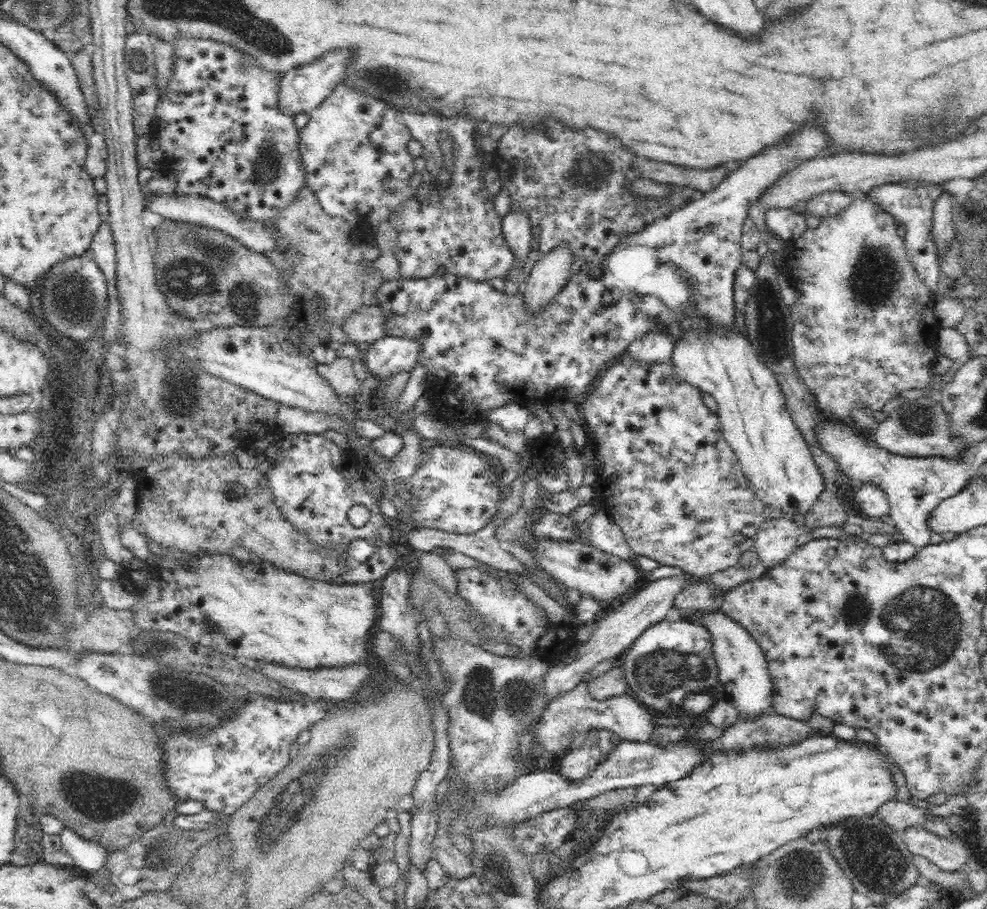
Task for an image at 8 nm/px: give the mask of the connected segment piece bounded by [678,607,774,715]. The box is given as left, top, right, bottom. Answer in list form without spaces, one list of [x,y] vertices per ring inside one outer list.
[[[678,609],[682,618],[692,623],[704,626],[711,635],[713,656],[718,669],[719,680],[726,687],[728,697],[738,703],[740,715],[753,715],[774,710],[772,706],[772,685],[768,679],[766,663],[756,640],[748,633],[748,630],[734,618],[725,614],[720,609]]]

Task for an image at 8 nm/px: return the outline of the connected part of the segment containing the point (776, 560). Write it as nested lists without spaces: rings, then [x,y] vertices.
[[[787,517],[764,521],[755,534],[753,546],[753,549],[760,559],[760,563],[764,565],[767,570],[780,566],[797,548],[795,542],[800,532],[801,529],[795,525],[792,519],[788,519]]]

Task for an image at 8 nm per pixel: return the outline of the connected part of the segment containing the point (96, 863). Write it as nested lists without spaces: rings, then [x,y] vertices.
[[[64,828],[60,836],[63,848],[73,858],[74,870],[82,870],[90,874],[99,870],[106,862],[108,852],[102,850],[97,844],[78,838],[70,829]]]

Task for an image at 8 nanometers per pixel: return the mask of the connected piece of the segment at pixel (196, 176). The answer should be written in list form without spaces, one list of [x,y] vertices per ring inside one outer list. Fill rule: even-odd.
[[[180,40],[180,43],[176,43],[176,72],[174,72],[174,76],[172,76],[172,80],[170,80],[170,88],[168,88],[168,92],[166,92],[166,96],[162,98],[162,102],[157,103],[156,116],[155,120],[155,127],[160,129],[162,138],[163,138],[163,148],[166,152],[166,155],[168,156],[168,159],[165,163],[165,170],[169,170],[169,172],[173,173],[178,177],[178,184],[177,188],[180,189],[183,193],[194,193],[194,194],[206,194],[206,196],[210,196],[211,198],[214,198],[217,202],[224,202],[225,204],[228,204],[229,206],[232,206],[235,210],[238,210],[241,214],[244,214],[245,216],[250,216],[254,219],[260,219],[263,221],[266,221],[268,224],[274,224],[271,222],[272,216],[276,216],[276,212],[282,208],[282,206],[285,206],[285,204],[288,204],[288,200],[292,200],[293,192],[302,184],[304,184],[305,178],[304,178],[304,168],[302,165],[302,158],[299,152],[299,146],[298,141],[300,138],[298,138],[298,131],[294,125],[294,121],[290,116],[286,116],[285,114],[282,114],[280,111],[277,110],[277,96],[276,91],[277,87],[275,85],[272,85],[272,73],[264,71],[260,67],[256,67],[252,64],[251,59],[248,56],[244,56],[241,54],[238,54],[235,50],[232,50],[231,48],[225,47],[224,45],[218,45],[213,43],[211,40]]]

